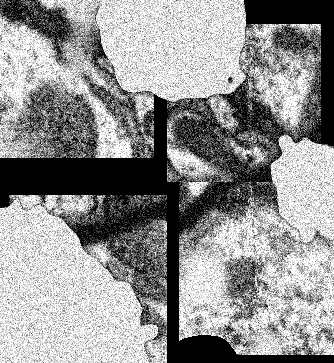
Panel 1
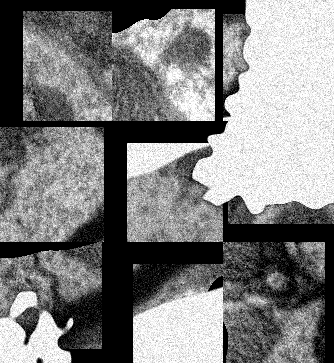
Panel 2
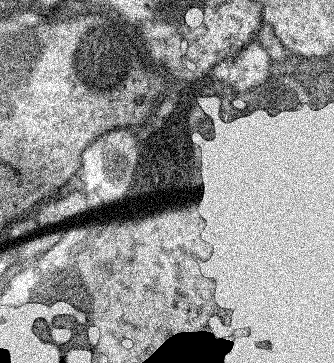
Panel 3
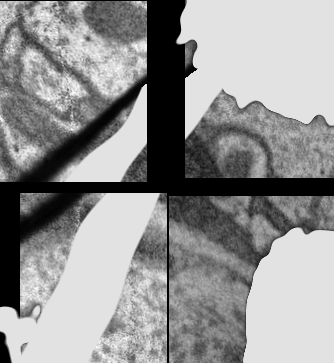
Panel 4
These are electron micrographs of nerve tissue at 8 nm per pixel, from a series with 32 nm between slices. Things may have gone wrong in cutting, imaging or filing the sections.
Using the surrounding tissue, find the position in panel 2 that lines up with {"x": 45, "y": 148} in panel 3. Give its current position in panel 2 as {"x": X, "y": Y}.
{"x": 59, "y": 199}

